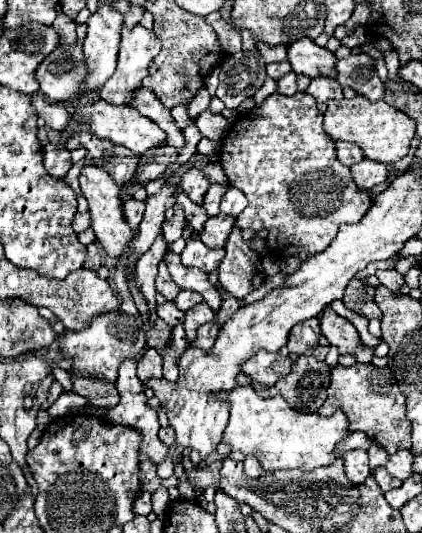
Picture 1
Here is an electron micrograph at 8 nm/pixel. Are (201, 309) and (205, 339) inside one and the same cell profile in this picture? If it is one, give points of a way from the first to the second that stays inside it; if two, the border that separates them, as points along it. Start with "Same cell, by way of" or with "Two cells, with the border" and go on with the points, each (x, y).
Two cells, with the border (189, 341), (194, 341), (196, 339), (197, 329), (200, 326), (203, 326), (204, 324), (213, 321)

